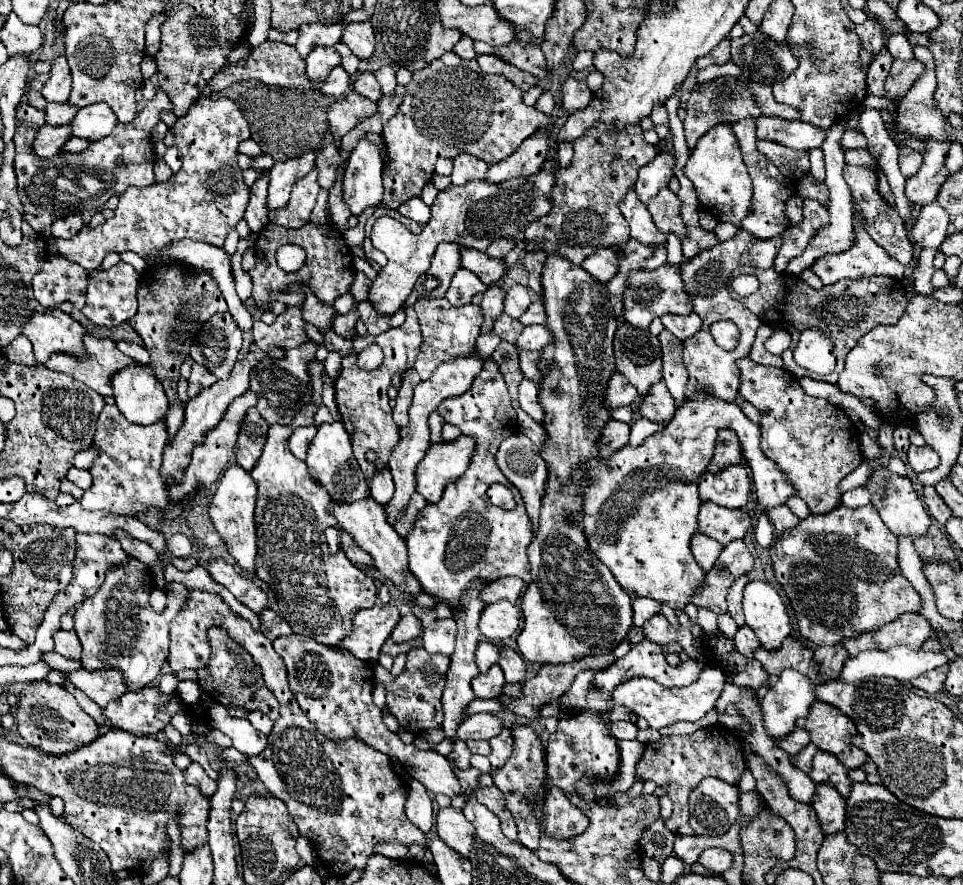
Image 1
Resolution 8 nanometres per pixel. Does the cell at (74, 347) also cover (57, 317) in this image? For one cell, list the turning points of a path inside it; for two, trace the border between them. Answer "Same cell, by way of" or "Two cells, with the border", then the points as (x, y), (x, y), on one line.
Same cell, by way of (63, 332)

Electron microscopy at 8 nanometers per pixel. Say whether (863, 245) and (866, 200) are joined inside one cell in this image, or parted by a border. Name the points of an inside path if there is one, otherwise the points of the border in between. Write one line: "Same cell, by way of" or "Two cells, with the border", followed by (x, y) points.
Two cells, with the border (854, 207), (857, 207), (865, 217), (866, 231), (870, 234), (870, 237), (880, 247), (883, 247), (890, 257), (893, 257), (904, 266)

